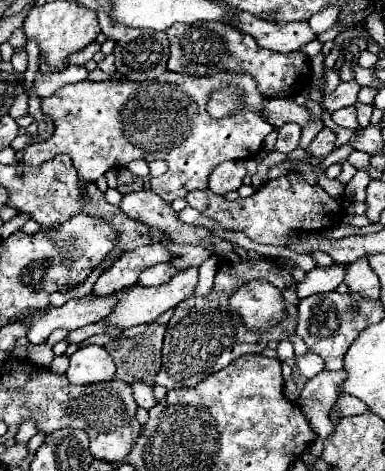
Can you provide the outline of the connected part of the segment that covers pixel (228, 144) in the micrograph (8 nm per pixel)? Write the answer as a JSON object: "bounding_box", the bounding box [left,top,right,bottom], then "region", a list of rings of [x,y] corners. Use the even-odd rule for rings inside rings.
{"bounding_box":[22,70,274,202],"region":[[[166,70],[162,76],[154,80],[144,82],[130,82],[126,78],[112,78],[106,82],[92,82],[84,80],[78,84],[66,84],[56,94],[42,98],[42,112],[54,120],[56,132],[48,142],[32,144],[22,160],[30,166],[40,166],[42,162],[58,156],[68,154],[74,160],[74,166],[78,174],[86,182],[96,182],[104,172],[110,168],[124,168],[126,164],[142,158],[146,162],[152,160],[166,160],[168,162],[168,174],[152,180],[152,192],[156,192],[162,200],[172,202],[176,198],[184,198],[190,190],[204,190],[208,188],[208,176],[212,170],[226,162],[226,160],[246,160],[254,158],[264,144],[264,138],[274,130],[272,124],[266,122],[262,110],[264,110],[264,96],[256,88],[256,80],[248,74],[238,72],[216,72],[212,76],[186,76],[180,72]],[[216,84],[238,84],[238,88],[244,88],[248,92],[248,108],[244,112],[238,112],[230,118],[212,118],[206,112],[208,92],[216,88]]]}

